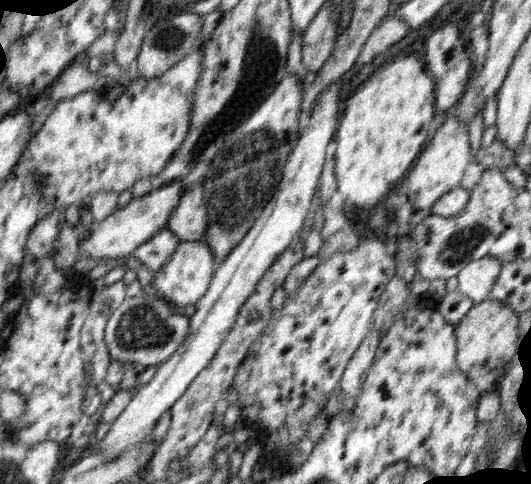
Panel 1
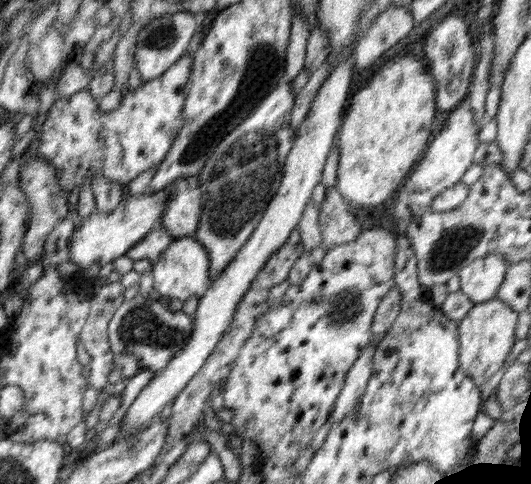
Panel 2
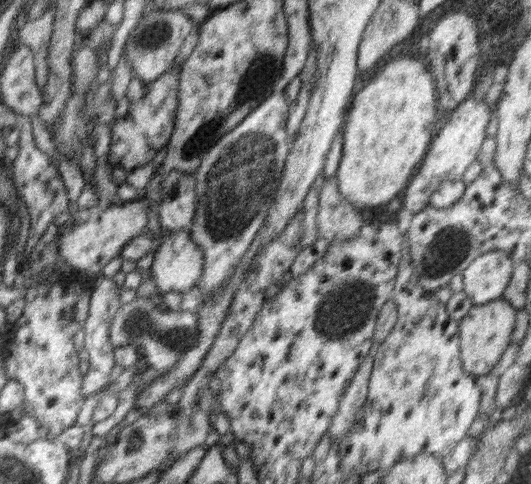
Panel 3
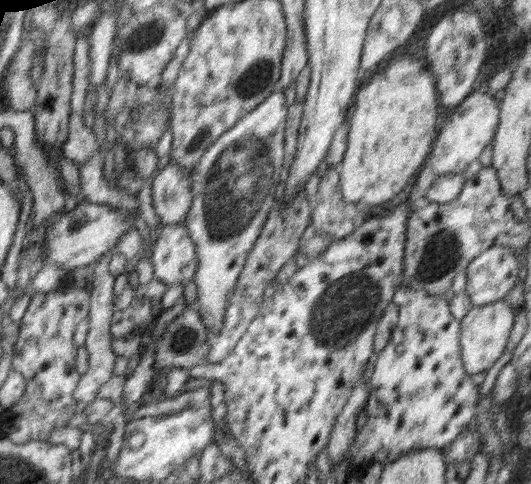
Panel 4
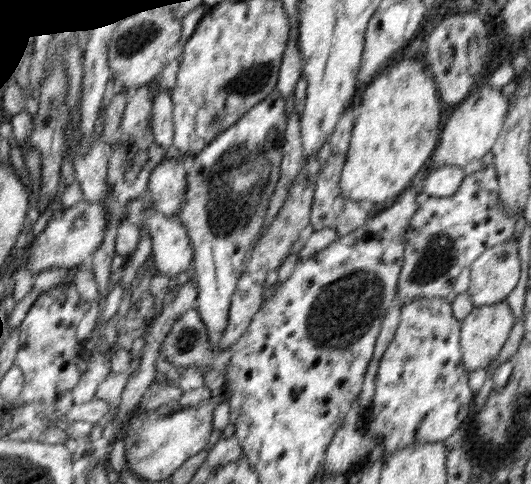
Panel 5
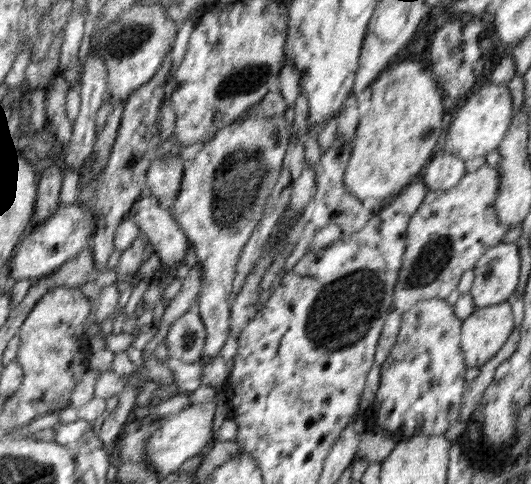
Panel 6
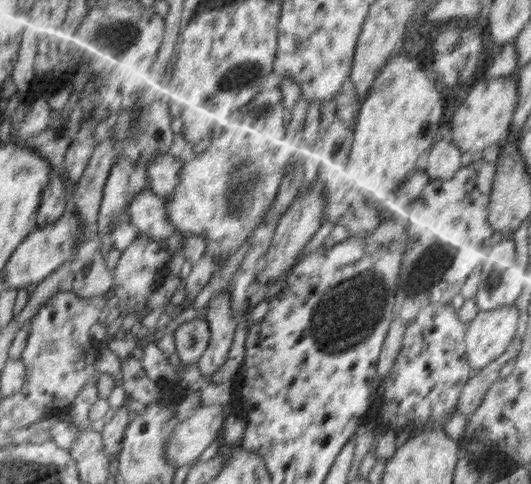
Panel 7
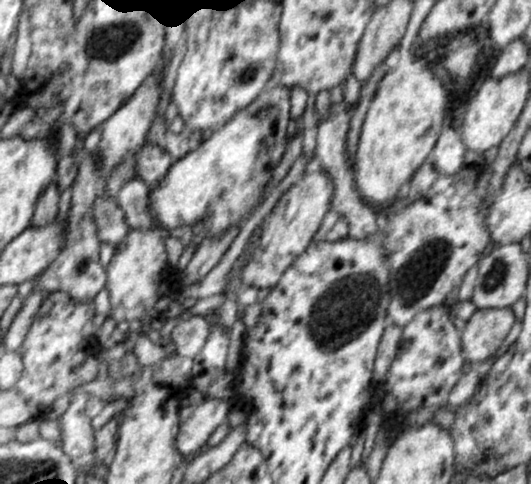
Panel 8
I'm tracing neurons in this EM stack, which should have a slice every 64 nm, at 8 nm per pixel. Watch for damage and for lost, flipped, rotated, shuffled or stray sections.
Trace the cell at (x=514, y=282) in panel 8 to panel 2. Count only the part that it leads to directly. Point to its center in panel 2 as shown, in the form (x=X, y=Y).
(x=480, y=281)

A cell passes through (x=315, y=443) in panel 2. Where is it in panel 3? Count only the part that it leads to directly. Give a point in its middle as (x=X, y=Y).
(x=355, y=396)

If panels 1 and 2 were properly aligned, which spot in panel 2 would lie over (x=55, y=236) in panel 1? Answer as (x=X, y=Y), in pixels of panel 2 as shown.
(x=55, y=236)

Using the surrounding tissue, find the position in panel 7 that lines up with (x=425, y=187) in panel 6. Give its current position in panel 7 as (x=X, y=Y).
(x=421, y=185)

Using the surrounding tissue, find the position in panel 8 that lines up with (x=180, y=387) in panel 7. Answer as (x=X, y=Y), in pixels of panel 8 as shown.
(x=176, y=385)

